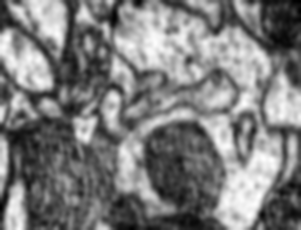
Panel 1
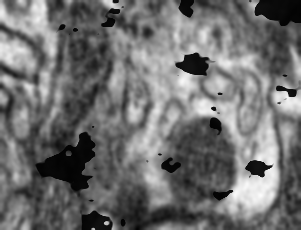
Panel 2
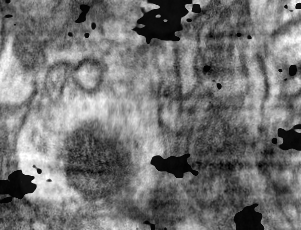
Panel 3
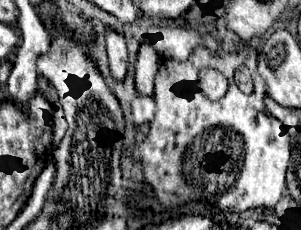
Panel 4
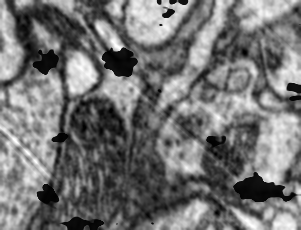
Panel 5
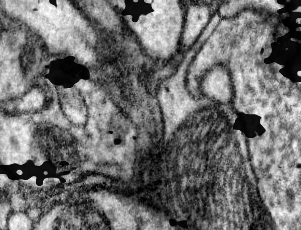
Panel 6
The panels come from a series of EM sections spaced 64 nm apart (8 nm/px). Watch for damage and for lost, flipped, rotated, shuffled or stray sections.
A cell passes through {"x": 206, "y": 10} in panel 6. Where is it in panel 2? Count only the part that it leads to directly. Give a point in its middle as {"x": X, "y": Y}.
{"x": 117, "y": 78}

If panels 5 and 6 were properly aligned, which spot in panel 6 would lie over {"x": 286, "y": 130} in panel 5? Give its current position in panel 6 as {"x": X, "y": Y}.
{"x": 13, "y": 138}

